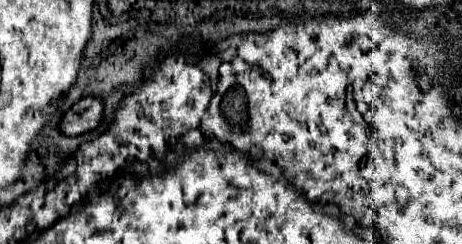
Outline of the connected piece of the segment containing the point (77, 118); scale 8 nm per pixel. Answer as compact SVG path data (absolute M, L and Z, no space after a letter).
M87 96L83 100L79 100L63 118L61 130L67 136L79 136L83 132L95 130L99 126L99 122L103 120L103 98L99 96Z

